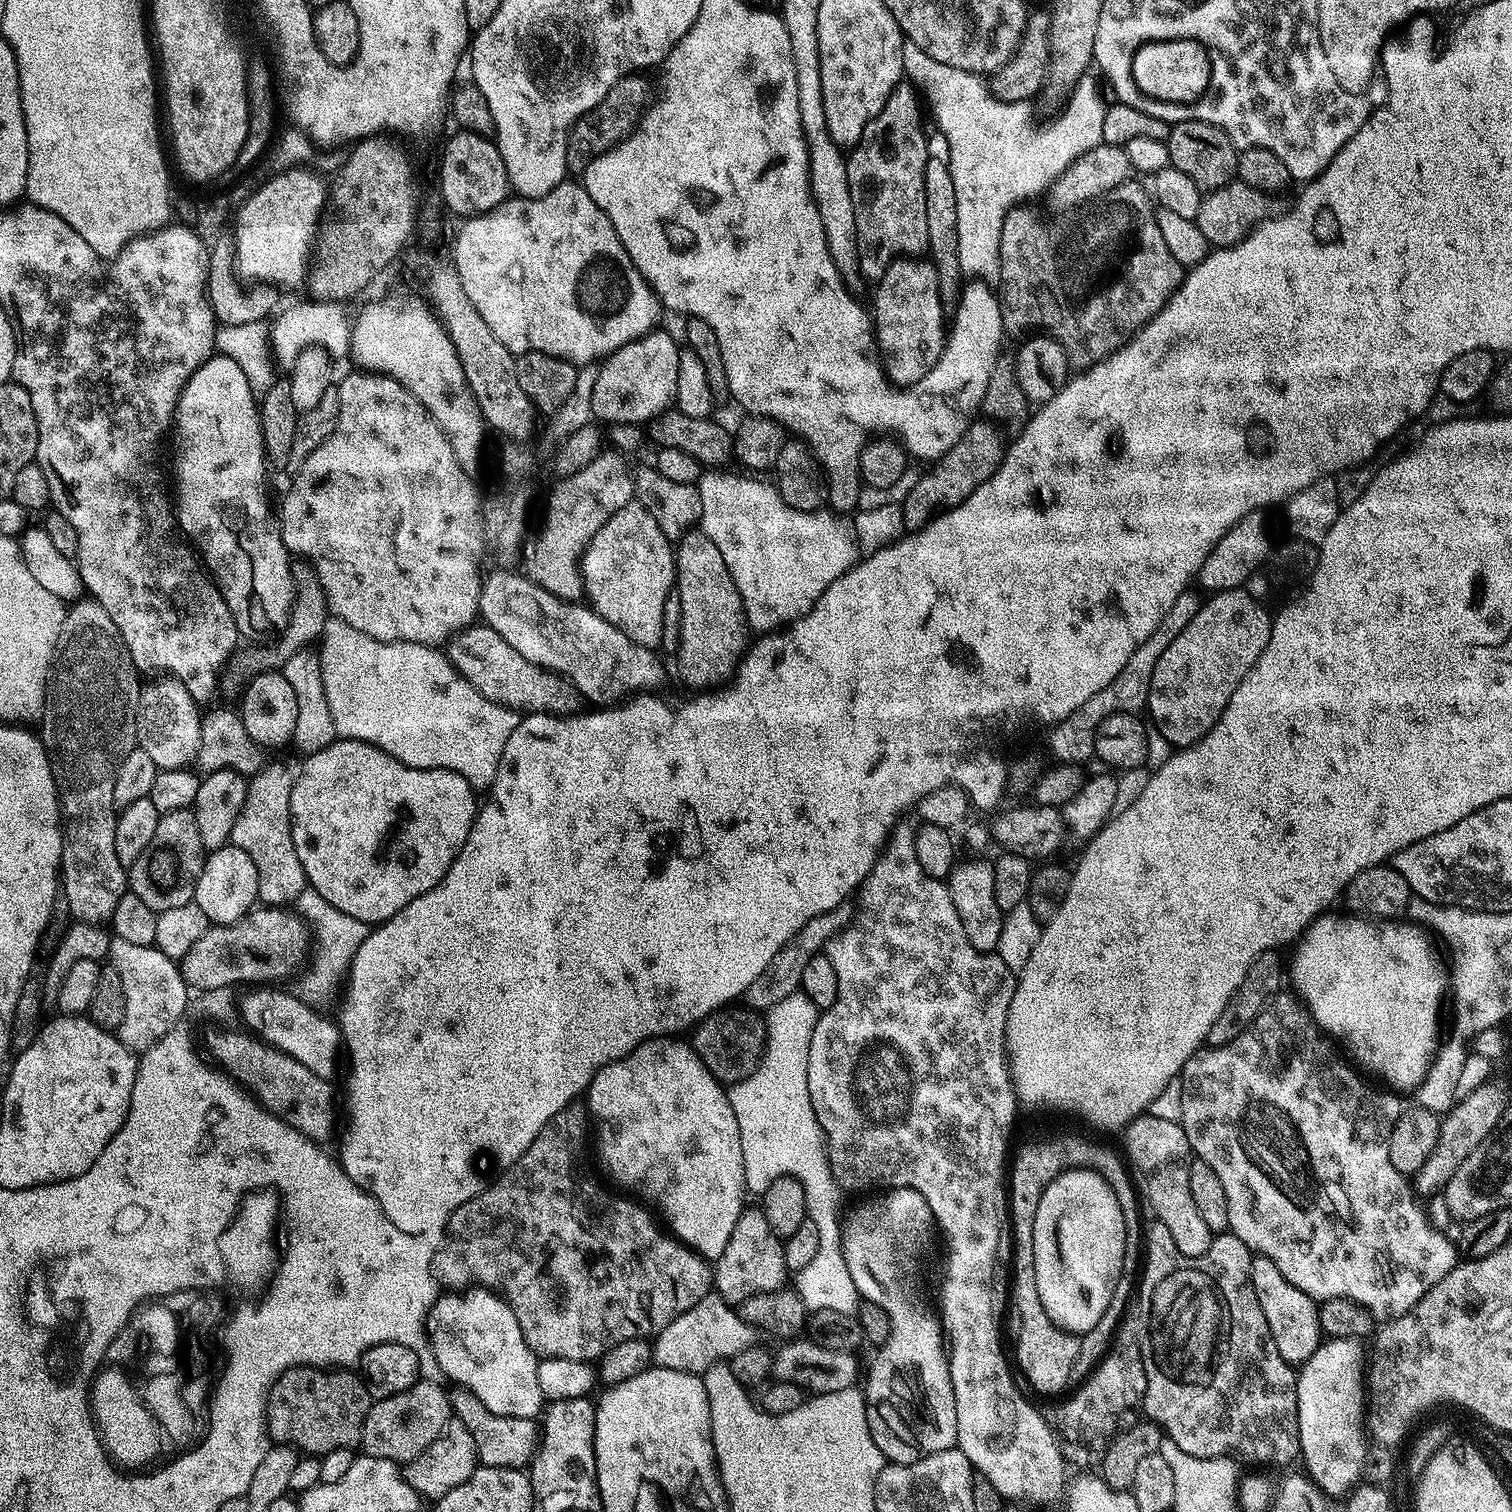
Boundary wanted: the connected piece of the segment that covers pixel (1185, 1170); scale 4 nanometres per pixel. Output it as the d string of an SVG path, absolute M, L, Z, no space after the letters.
M1145 1114L1137 1116L1127 1124L1122 1135L1123 1155L1142 1189L1143 1199L1146 1204L1148 1199L1148 1204L1152 1207L1151 1215L1164 1223L1170 1238L1174 1238L1174 1246L1178 1246L1182 1254L1206 1254L1212 1245L1214 1233L1210 1226L1206 1226L1206 1222L1202 1222L1202 1218L1198 1218L1198 1209L1190 1198L1190 1166L1194 1157L1183 1126L1174 1121Z

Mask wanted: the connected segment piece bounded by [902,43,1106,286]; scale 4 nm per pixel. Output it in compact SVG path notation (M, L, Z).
M905 43L902 50L902 62L904 63L904 74L909 81L925 80L928 83L928 100L932 106L932 112L936 118L936 124L940 127L940 132L944 135L943 147L948 153L948 161L950 162L950 178L954 178L954 191L958 198L958 262L960 263L960 271L965 277L977 278L983 280L989 286L996 286L1000 283L1000 243L1002 242L1002 222L1006 218L1006 214L1019 202L1027 201L1028 196L1036 196L1040 191L1051 189L1052 183L1063 174L1067 168L1071 168L1076 161L1080 160L1090 150L1094 150L1102 142L1102 118L1106 107L1106 100L1100 97L1100 88L1096 85L1097 77L1092 74L1085 74L1075 83L1071 85L1072 93L1068 96L1068 105L1057 114L1053 120L1048 120L1045 124L1036 124L1036 120L1032 117L1032 104L1027 100L1022 102L1014 102L1007 104L997 98L991 90L991 87L981 77L975 76L972 72L966 70L958 70L954 66L942 66L942 62L934 62L934 58L930 58L930 54L926 54L922 50L918 50L918 46Z

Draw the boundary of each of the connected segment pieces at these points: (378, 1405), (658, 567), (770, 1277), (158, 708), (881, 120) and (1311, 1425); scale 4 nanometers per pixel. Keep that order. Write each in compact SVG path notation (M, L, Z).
M423 1378L416 1381L410 1390L402 1390L402 1394L394 1394L390 1398L382 1398L375 1401L372 1409L366 1414L364 1425L362 1426L362 1445L363 1455L382 1458L383 1460L395 1460L397 1462L407 1462L418 1458L434 1438L442 1434L446 1422L452 1416L452 1407L448 1405L448 1392L440 1384L435 1384Z
M635 502L622 506L594 534L582 561L587 603L610 626L618 626L626 638L653 650L660 648L662 610L676 583L673 541L654 522L648 511Z
M745 1206L740 1212L738 1222L734 1222L734 1234L730 1234L730 1242L726 1242L726 1250L712 1268L712 1283L715 1295L721 1296L725 1302L739 1306L743 1300L754 1294L762 1294L770 1290L785 1287L790 1273L784 1257L784 1241L770 1230L770 1222L766 1222L763 1207Z
M178 682L167 683L157 688L152 700L143 701L136 738L139 748L146 750L146 754L150 754L156 769L187 769L195 761L200 750L202 712L196 709L199 708L198 701Z
M906 80L894 88L886 105L862 130L862 138L846 156L860 274L869 282L880 280L893 260L916 256L928 246L924 179L930 145L920 125L920 106L913 88Z
M1325 1339L1318 1350L1314 1350L1314 1354L1299 1369L1296 1377L1296 1426L1297 1434L1300 1436L1300 1454L1299 1459L1304 1460L1303 1471L1309 1480L1324 1493L1325 1497L1332 1496L1347 1497L1352 1489L1357 1487L1362 1480L1362 1462L1366 1458L1366 1450L1369 1441L1366 1439L1366 1348L1359 1340L1334 1340Z

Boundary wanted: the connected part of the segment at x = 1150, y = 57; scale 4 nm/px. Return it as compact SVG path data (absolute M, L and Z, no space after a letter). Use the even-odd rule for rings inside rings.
M1154 40L1141 46L1134 54L1132 73L1142 94L1175 104L1192 104L1199 96L1207 93L1212 64L1208 58L1208 49L1197 40Z

